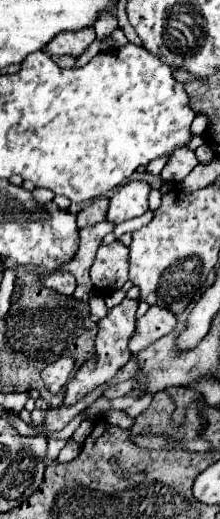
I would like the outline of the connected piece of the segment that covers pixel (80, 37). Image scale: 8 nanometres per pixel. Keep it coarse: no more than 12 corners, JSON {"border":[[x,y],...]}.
{"border":[[95,29],[59,33],[47,55],[81,55],[95,39]]}

